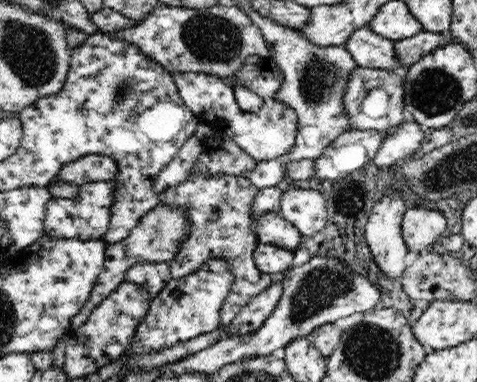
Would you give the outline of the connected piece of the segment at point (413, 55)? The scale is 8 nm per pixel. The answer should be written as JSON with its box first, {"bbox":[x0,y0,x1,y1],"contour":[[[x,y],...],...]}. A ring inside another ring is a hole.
{"bbox":[394,30,458,68],"contour":[[[422,30],[420,33],[413,35],[412,37],[401,39],[400,41],[394,42],[394,54],[396,58],[400,60],[402,67],[409,68],[411,65],[414,65],[419,59],[422,59],[423,56],[428,55],[430,51],[434,51],[436,47],[442,47],[446,43],[458,42],[454,37],[446,37],[442,33],[427,32]]]}

